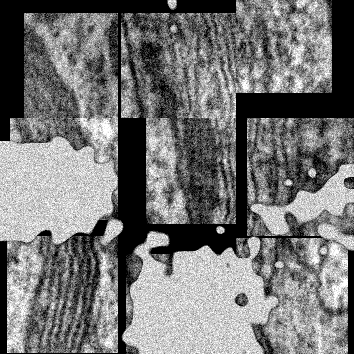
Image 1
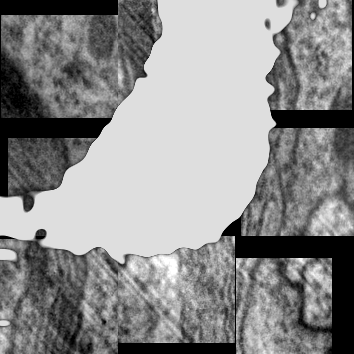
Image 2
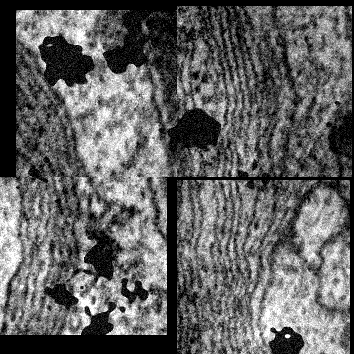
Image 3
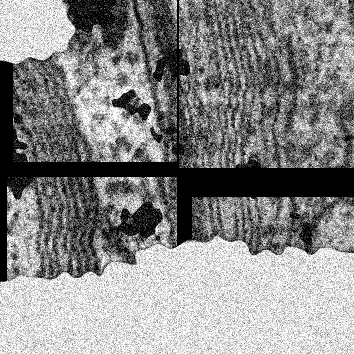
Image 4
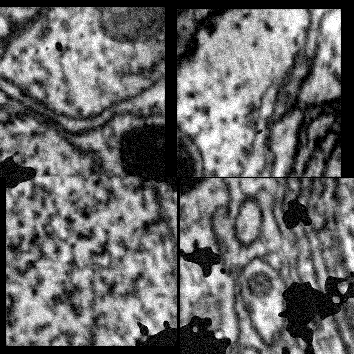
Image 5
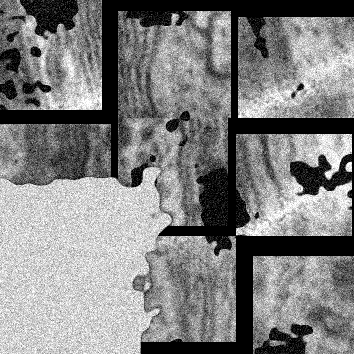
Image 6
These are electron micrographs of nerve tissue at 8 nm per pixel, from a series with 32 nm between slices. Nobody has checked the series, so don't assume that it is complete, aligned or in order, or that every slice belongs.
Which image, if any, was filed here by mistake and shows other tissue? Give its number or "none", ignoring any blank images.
5

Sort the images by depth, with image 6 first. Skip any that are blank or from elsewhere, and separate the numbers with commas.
6, 2, 3, 4, 1

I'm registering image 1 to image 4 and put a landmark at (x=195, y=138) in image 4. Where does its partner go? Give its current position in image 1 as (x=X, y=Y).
(x=220, y=134)

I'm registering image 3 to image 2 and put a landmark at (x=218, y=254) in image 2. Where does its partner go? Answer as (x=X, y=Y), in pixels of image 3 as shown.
(x=215, y=268)

